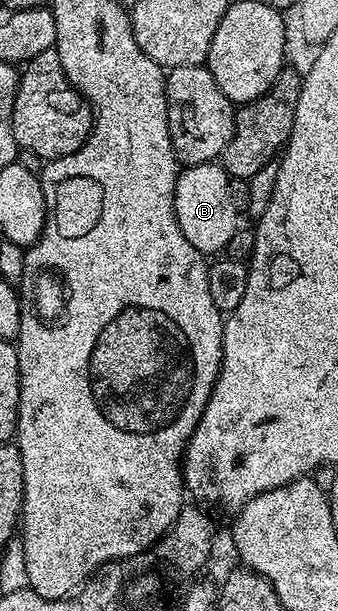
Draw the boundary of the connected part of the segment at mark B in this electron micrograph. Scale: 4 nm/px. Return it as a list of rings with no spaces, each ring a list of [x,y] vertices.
[[[219,161],[203,162],[197,166],[184,166],[177,173],[174,188],[176,219],[182,228],[182,236],[205,256],[219,255],[227,251],[230,238],[238,229],[238,212],[234,200],[230,200],[230,179]]]

